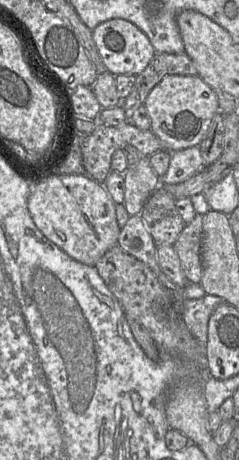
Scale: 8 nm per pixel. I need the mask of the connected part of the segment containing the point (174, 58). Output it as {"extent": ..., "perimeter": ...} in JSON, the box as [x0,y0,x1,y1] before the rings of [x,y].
{"extent":[121,53,198,114],"perimeter":[[[156,53],[147,67],[136,75],[135,84],[130,94],[125,99],[121,99],[121,106],[127,114],[144,104],[152,88],[164,76],[170,74],[197,75],[198,73],[193,61],[186,53]]]}

